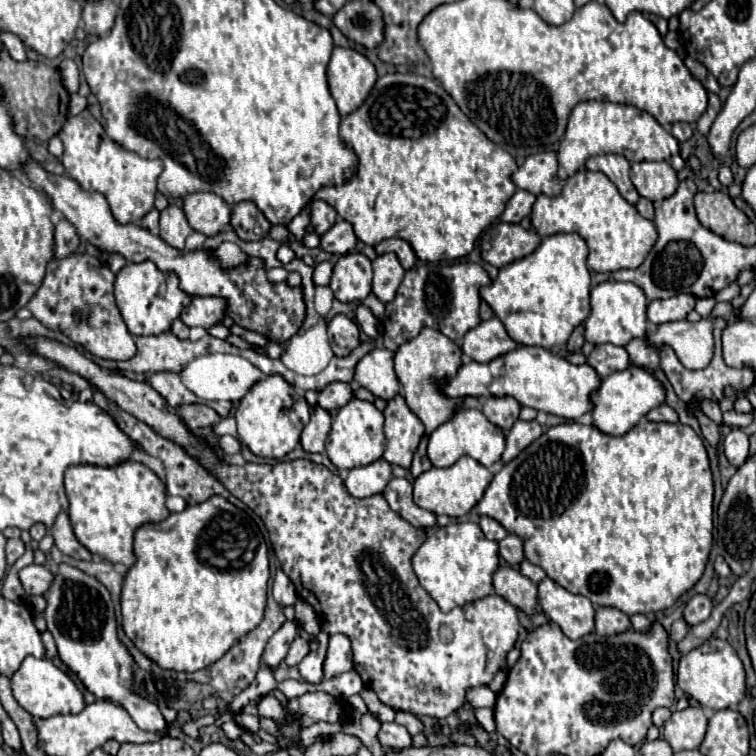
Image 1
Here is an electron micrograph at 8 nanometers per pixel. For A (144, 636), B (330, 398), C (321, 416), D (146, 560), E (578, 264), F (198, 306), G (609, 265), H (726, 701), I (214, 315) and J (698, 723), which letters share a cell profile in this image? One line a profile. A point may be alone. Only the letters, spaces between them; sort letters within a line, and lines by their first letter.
A D
B
C
E
F I
G
H
J

